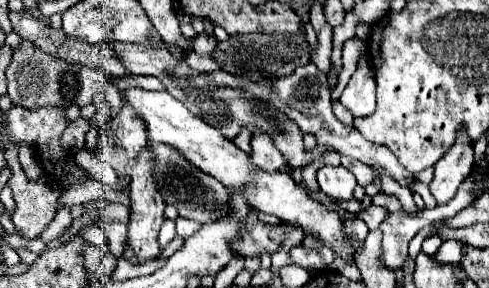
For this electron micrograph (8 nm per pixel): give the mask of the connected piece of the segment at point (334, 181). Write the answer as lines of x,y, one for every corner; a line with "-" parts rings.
323,165
317,171
317,181
325,195
337,197
337,199
353,199
353,189
357,181
355,177
351,177
351,173
347,173
347,169
343,169
343,165
339,167

